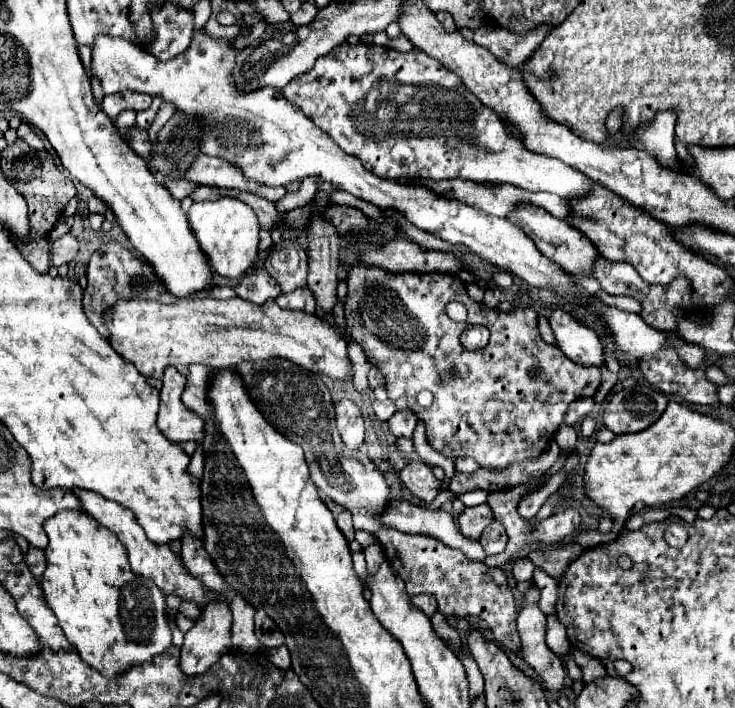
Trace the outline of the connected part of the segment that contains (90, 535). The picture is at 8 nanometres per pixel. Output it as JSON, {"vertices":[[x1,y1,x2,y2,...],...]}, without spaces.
{"vertices":[[60,511,44,523,44,531,50,543,44,551,48,567,42,575,42,591,66,639,78,649,84,663,106,677,116,677,130,667,152,661,156,655,168,651,172,645,172,631,166,617,166,597,150,579,132,575,128,553,110,529,102,527,88,513]]}

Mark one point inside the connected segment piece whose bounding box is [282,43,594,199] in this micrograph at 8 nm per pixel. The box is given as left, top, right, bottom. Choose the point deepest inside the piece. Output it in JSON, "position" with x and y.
{"position":[403,113]}

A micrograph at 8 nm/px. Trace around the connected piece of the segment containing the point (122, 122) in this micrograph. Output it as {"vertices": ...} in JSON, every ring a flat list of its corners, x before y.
{"vertices":[[126,109,126,111,122,111,122,113,118,115,118,119,116,119,116,127,120,129,122,135,126,135,128,127,134,125,134,119,136,119,136,111,132,111,132,109]]}

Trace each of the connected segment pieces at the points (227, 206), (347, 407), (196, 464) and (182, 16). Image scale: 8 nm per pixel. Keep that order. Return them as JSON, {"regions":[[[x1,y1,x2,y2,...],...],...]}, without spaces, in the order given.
{"regions":[[[222,197,218,201,194,203,188,213,190,227,202,247,202,251,212,259,212,269,228,279,240,279,258,261,258,217,242,201,232,197]],[[352,401,336,403,336,425,348,449,358,449,364,443,364,419]],[[202,447,196,449,196,453,192,455,192,461,190,461,190,467,188,471,194,475,194,477,202,477,202,469,204,469,204,453,202,453]],[[168,3,160,11,152,11,152,21,156,37,150,43,152,47,146,47,148,53,160,61,168,61,188,49,194,33,194,17,188,9]]]}

